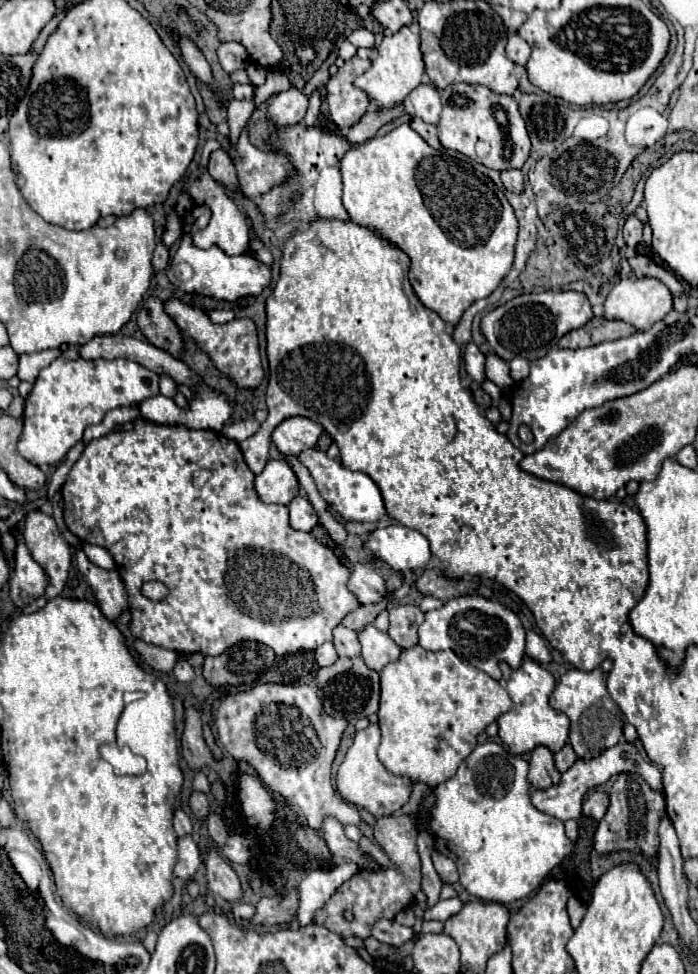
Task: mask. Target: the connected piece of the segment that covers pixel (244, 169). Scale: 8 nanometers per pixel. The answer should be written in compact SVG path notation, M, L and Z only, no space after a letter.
M248 128L242 130L234 164L240 176L240 188L246 198L256 198L270 192L274 186L286 184L296 168L286 156L268 154L254 148L248 140Z

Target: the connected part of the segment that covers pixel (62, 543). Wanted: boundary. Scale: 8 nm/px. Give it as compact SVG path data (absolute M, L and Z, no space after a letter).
M34 510L26 516L22 536L28 552L48 576L46 600L52 600L62 592L68 578L72 562L70 544L62 538L54 518L44 514L42 510Z

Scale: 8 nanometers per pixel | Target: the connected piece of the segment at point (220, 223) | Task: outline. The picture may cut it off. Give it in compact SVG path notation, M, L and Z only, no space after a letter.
M196 166L192 170L192 174L188 176L188 180L184 182L184 192L188 196L192 196L196 200L196 190L198 194L202 196L204 204L210 206L212 210L212 218L208 222L208 226L200 232L194 234L192 242L194 246L198 248L210 248L210 246L218 246L222 252L226 252L228 256L240 256L240 254L246 254L248 252L248 226L246 226L246 216L242 214L242 210L232 202L232 198L224 192L224 188L214 182L214 178L208 174L208 170L204 166Z

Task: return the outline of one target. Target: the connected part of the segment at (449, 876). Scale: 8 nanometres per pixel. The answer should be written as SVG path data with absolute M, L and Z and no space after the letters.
M432 852L432 862L434 862L434 868L436 868L436 872L440 874L440 878L442 878L442 882L446 882L446 884L454 884L454 882L458 882L458 870L456 870L456 864L450 860L450 858L446 858L446 856L442 856L440 852Z

